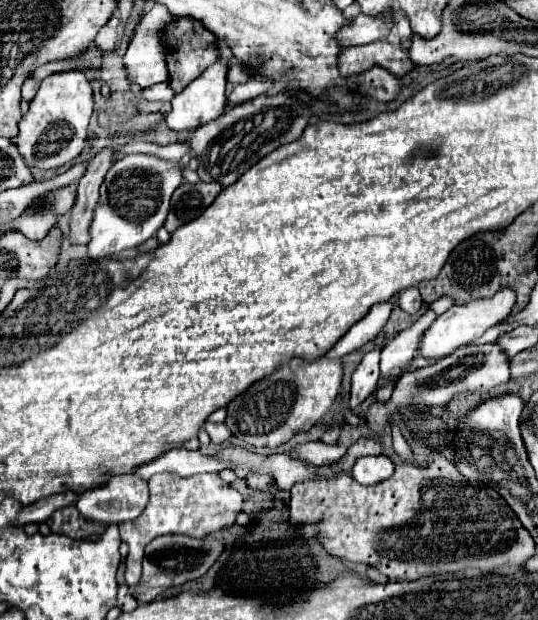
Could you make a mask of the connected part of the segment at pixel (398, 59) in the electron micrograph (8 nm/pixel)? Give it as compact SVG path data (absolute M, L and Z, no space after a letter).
M387 40L371 42L369 46L345 48L339 56L341 76L357 76L369 66L387 68L395 76L405 76L415 70L415 64L405 58L405 50L399 44L389 44Z

